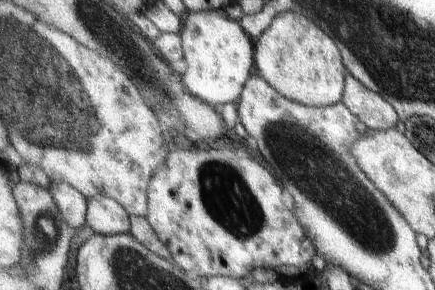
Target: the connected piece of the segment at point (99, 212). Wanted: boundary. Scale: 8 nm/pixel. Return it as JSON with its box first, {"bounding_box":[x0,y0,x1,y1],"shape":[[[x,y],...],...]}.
{"bounding_box":[87,196,130,235],"shape":[[[98,196],[88,199],[87,233],[101,235],[129,234],[130,214],[114,198]]]}

